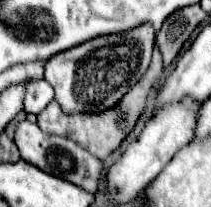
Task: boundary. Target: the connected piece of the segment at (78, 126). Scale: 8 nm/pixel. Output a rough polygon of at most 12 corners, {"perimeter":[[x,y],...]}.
{"perimeter":[[161,53],[143,79],[103,113],[63,113],[51,101],[43,115],[53,135],[75,139],[105,161],[133,131],[155,81]]}

